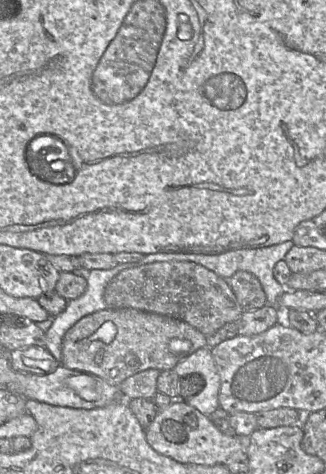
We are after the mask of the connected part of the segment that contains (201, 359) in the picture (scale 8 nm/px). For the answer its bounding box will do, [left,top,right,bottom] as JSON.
[173,348,220,415]

